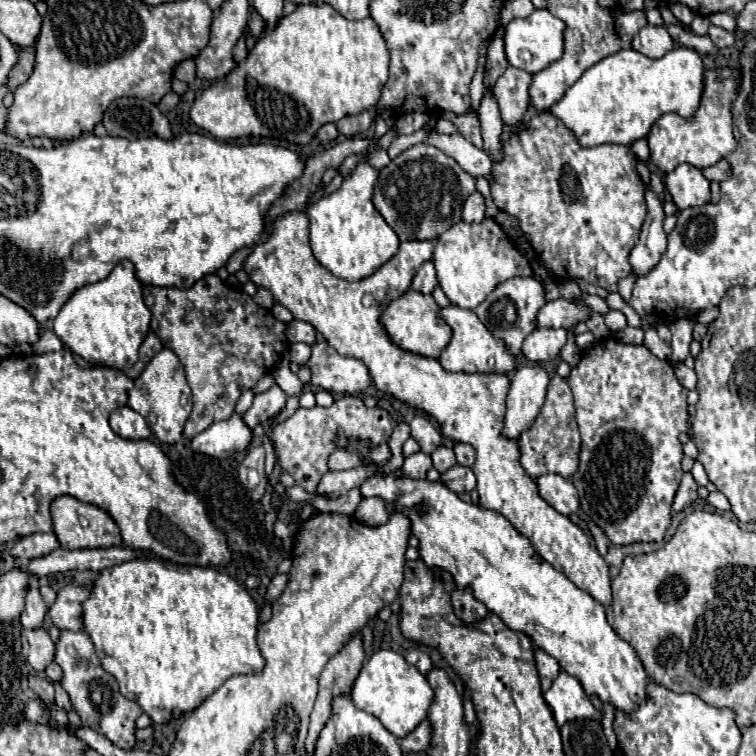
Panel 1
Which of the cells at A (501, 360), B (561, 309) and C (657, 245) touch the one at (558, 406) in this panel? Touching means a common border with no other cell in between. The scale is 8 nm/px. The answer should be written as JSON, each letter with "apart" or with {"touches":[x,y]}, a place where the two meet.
{"A":"apart","B":"apart","C":"apart"}

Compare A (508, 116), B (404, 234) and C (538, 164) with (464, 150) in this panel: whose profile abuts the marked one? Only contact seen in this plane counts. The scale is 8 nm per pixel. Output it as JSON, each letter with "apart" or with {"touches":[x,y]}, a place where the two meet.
{"A":"apart","B":{"touches":[452,157]},"C":{"touches":[490,171]}}

